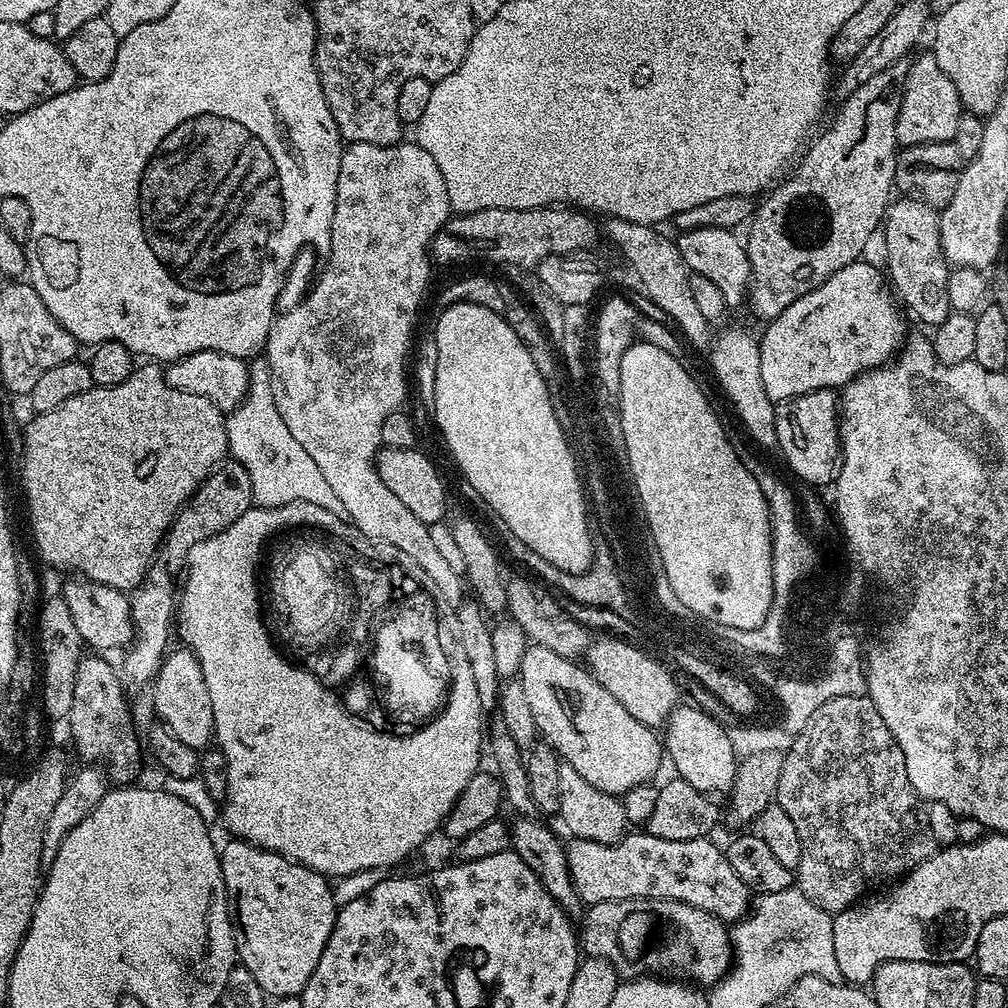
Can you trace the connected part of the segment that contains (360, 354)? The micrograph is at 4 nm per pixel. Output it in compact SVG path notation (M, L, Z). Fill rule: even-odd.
M348 144L340 159L332 245L326 253L328 261L324 264L324 273L317 278L316 285L301 304L294 305L289 312L281 311L272 321L266 359L274 406L278 406L282 422L286 422L290 434L294 434L306 454L314 458L330 490L334 490L342 506L346 506L347 519L362 530L362 534L390 542L390 546L398 546L402 554L414 558L414 562L430 574L434 586L438 586L438 594L449 602L456 602L465 595L464 590L466 592L461 573L446 563L430 539L429 525L420 522L402 504L379 477L376 468L377 456L382 449L382 422L403 405L400 403L408 392L404 363L412 344L416 311L424 300L424 291L434 269L430 259L432 239L452 215L442 170L438 170L434 158L430 158L420 144Z

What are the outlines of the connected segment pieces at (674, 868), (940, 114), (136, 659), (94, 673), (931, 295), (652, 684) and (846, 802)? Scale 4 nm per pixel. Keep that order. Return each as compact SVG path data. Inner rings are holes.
M632 830L621 836L615 844L603 844L602 842L590 842L589 840L577 840L575 838L569 839L564 854L566 862L570 866L570 878L574 882L574 890L578 890L581 901L588 906L603 900L677 900L678 902L686 902L690 906L698 906L698 910L706 910L725 922L739 922L750 911L750 890L746 886L746 882L742 882L742 878L738 878L738 874L734 874L734 866L730 866L725 849L721 845L719 848L712 841L712 838L694 838L686 842L670 842L666 838L654 838L647 830Z
M935 55L920 56L907 65L900 90L898 122L896 123L896 143L905 148L920 143L946 143L955 141L958 134L958 118L962 115L962 105L954 82L946 78L942 66L938 66Z
M155 561L148 568L142 582L132 589L129 595L129 608L131 610L133 641L125 651L124 662L120 670L127 685L151 683L160 669L168 647L170 624L174 622L176 610L176 586L173 586L173 575L163 561Z
M104 654L81 656L78 670L74 674L74 694L66 725L72 735L72 744L84 762L95 762L103 768L113 785L128 786L140 772L142 740L136 737L136 728L128 713L121 673L117 665L112 665L107 658Z
M921 198L893 199L882 221L884 256L888 259L886 276L903 311L920 324L938 326L952 312L946 295L950 266L944 259L940 242L940 212Z
M593 639L586 653L586 667L594 679L610 690L610 694L614 694L614 698L618 698L618 702L622 702L622 706L638 718L638 722L653 730L663 729L667 725L669 714L678 707L682 696L678 680L676 684L675 678L660 663L656 656L647 651L644 653L624 640Z
M868 695L843 696L830 698L830 702L822 702L822 706L818 706L818 710L810 714L810 722L806 722L806 726L802 726L802 730L795 733L793 740L796 741L784 752L782 778L778 778L775 803L780 804L782 810L786 810L786 814L790 814L794 827L798 830L798 838L802 838L802 862L798 862L798 866L794 869L794 880L800 892L806 894L806 898L810 898L814 906L829 914L846 910L868 894L871 888L884 883L887 885L889 882L895 882L907 876L922 862L926 862L926 858L930 858L938 851L938 843L934 834L928 829L928 821L922 811L921 801L910 786L910 774L906 774L906 758L902 758L902 746L898 746L894 734L890 734L890 726L882 722L882 714L878 714L878 706L874 706L874 702Z

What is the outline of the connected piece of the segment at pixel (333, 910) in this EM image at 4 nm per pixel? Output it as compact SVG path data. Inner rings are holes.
M232 838L229 841L225 848L223 845L219 849L219 853L239 963L254 974L254 982L262 986L265 997L300 996L306 982L310 982L310 974L314 974L314 966L318 966L318 958L322 958L322 950L326 950L326 942L334 930L338 906L332 897L329 877L246 840Z

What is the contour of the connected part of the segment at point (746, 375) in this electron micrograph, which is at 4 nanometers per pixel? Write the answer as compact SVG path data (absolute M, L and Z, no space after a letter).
M728 328L725 332L720 332L717 334L715 333L714 339L711 341L710 349L712 348L712 353L709 354L708 360L712 363L712 372L716 375L716 380L720 383L720 388L722 391L728 395L728 400L732 403L732 408L736 411L736 416L738 419L744 423L744 428L746 431L749 432L750 435L753 436L754 439L757 440L758 443L761 444L762 447L768 448L773 447L776 444L776 414L778 411L777 405L771 400L770 398L766 398L766 390L762 386L762 368L760 366L760 345L758 343L757 337L755 335L751 336L748 332L743 332L740 328Z

